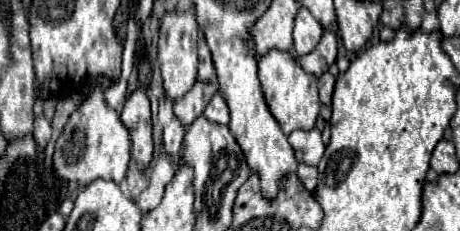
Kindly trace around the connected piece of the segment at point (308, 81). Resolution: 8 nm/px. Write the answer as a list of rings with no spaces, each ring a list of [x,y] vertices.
[[[273,49],[267,55],[259,57],[259,81],[261,81],[265,103],[285,135],[289,135],[295,129],[309,131],[315,127],[315,119],[321,107],[317,93],[317,77],[303,71],[291,53]]]

